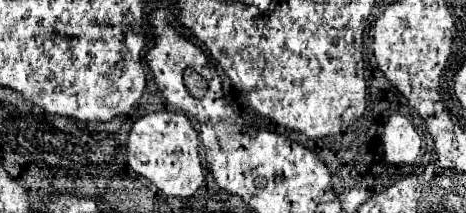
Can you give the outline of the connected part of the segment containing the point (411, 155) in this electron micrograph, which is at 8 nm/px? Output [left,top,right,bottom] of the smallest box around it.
[382,111,422,165]

